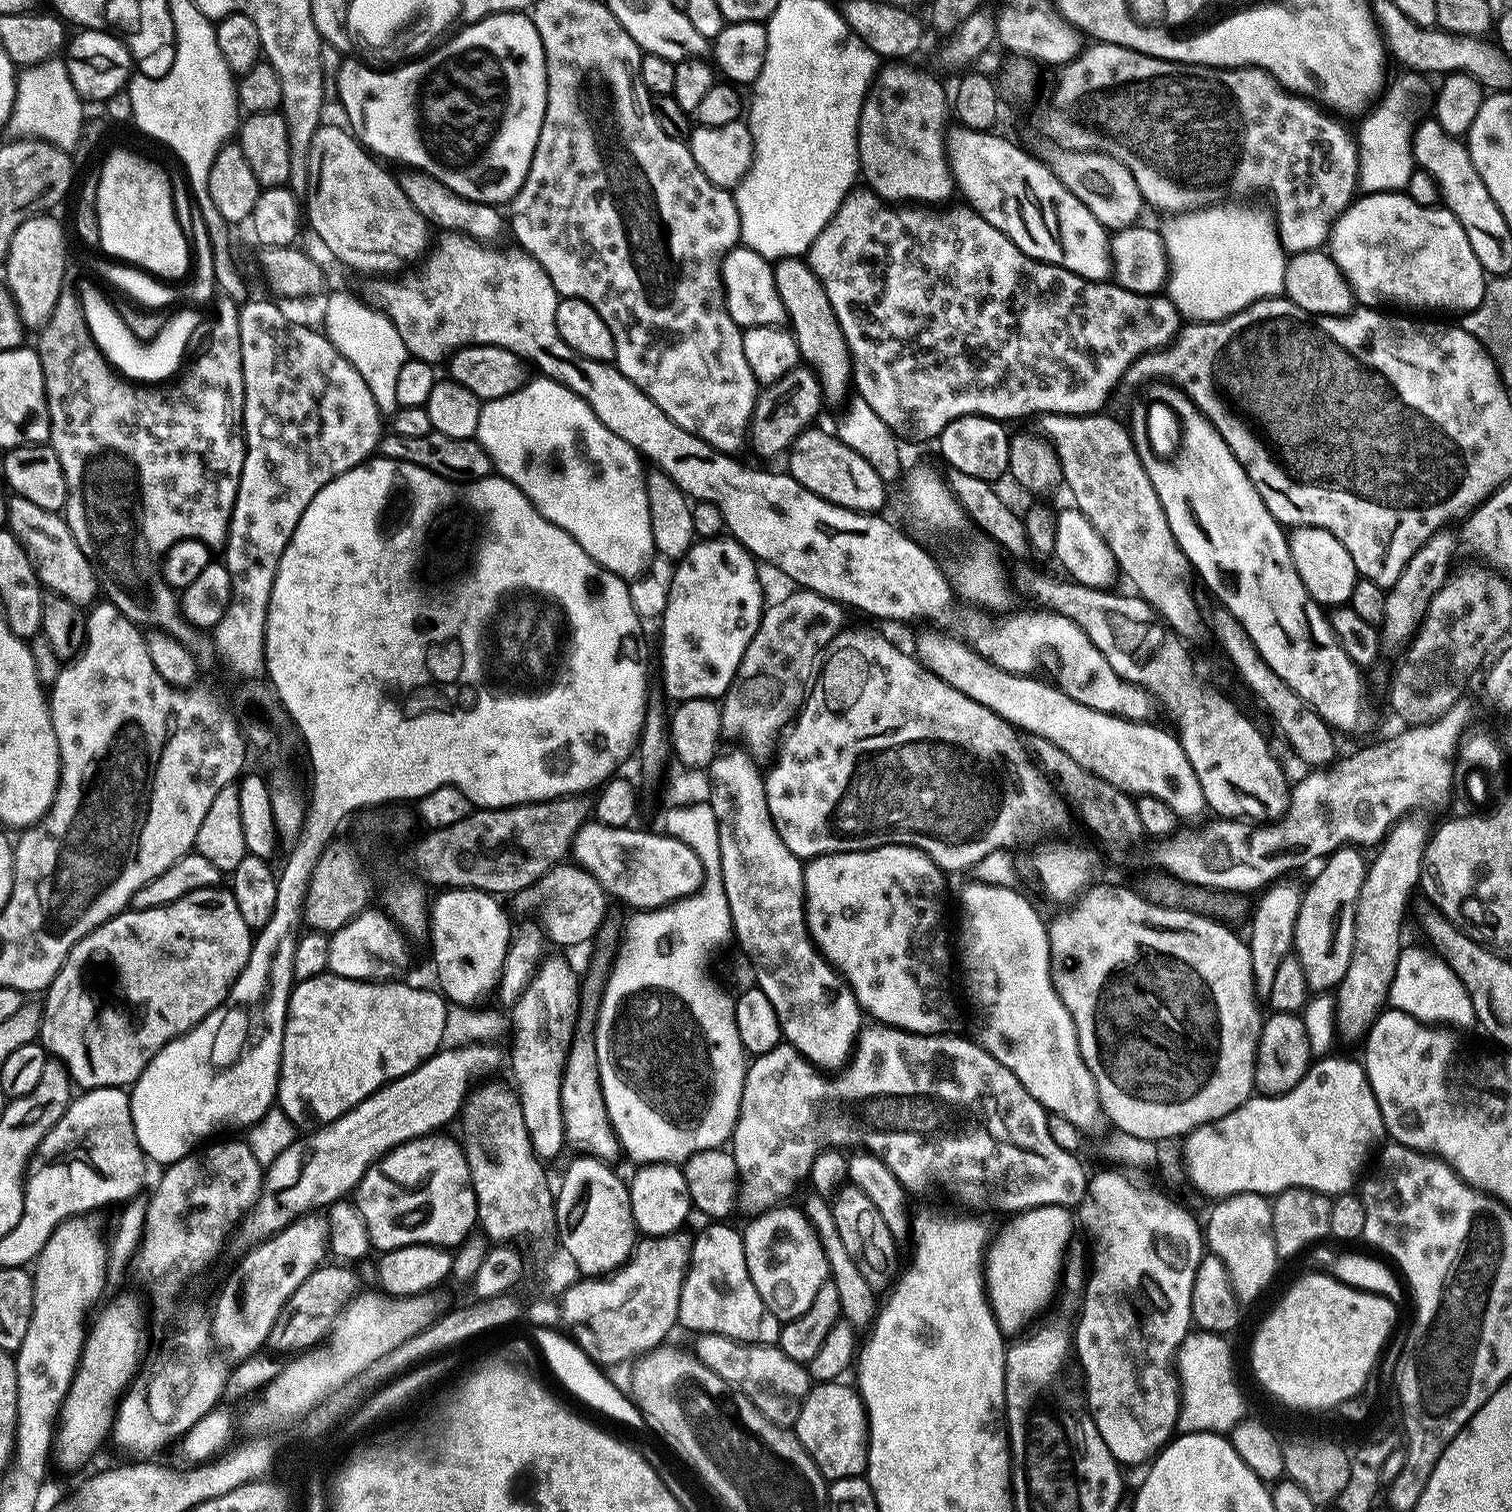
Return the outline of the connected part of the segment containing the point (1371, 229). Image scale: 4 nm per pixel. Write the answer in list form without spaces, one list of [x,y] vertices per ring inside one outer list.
[[[1403,191],[1373,192],[1353,199],[1330,228],[1330,259],[1348,281],[1353,297],[1364,306],[1401,304],[1404,308],[1437,308],[1440,312],[1475,311],[1484,298],[1486,273],[1470,250],[1470,240],[1447,207],[1423,208]]]

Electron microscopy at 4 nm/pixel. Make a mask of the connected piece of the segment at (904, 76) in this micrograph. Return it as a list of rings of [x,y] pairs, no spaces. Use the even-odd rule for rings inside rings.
[[[885,63],[870,84],[856,131],[860,172],[881,201],[936,202],[932,200],[954,192],[942,143],[944,88],[930,73],[908,63]]]

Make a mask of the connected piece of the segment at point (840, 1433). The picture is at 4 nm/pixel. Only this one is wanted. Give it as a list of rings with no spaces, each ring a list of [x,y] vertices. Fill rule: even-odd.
[[[820,1382],[815,1385],[809,1391],[808,1397],[802,1402],[802,1410],[798,1414],[796,1423],[794,1425],[794,1433],[796,1432],[796,1440],[801,1444],[802,1447],[808,1451],[808,1456],[810,1459],[816,1463],[816,1468],[825,1476],[829,1482],[835,1482],[837,1480],[855,1480],[857,1478],[863,1477],[868,1470],[868,1442],[870,1439],[870,1429],[868,1426],[868,1417],[866,1415],[866,1409],[864,1407],[863,1399],[855,1387],[847,1388],[844,1382]]]

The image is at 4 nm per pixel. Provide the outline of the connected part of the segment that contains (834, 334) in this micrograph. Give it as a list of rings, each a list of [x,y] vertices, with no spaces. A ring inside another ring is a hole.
[[[785,258],[775,265],[776,289],[788,311],[788,320],[792,328],[791,335],[796,338],[796,348],[800,352],[800,360],[811,368],[820,384],[820,395],[823,403],[843,405],[849,399],[853,387],[852,352],[848,348],[846,338],[842,334],[842,326],[838,326],[838,318],[822,290],[816,275],[810,271],[807,263],[800,258]]]

